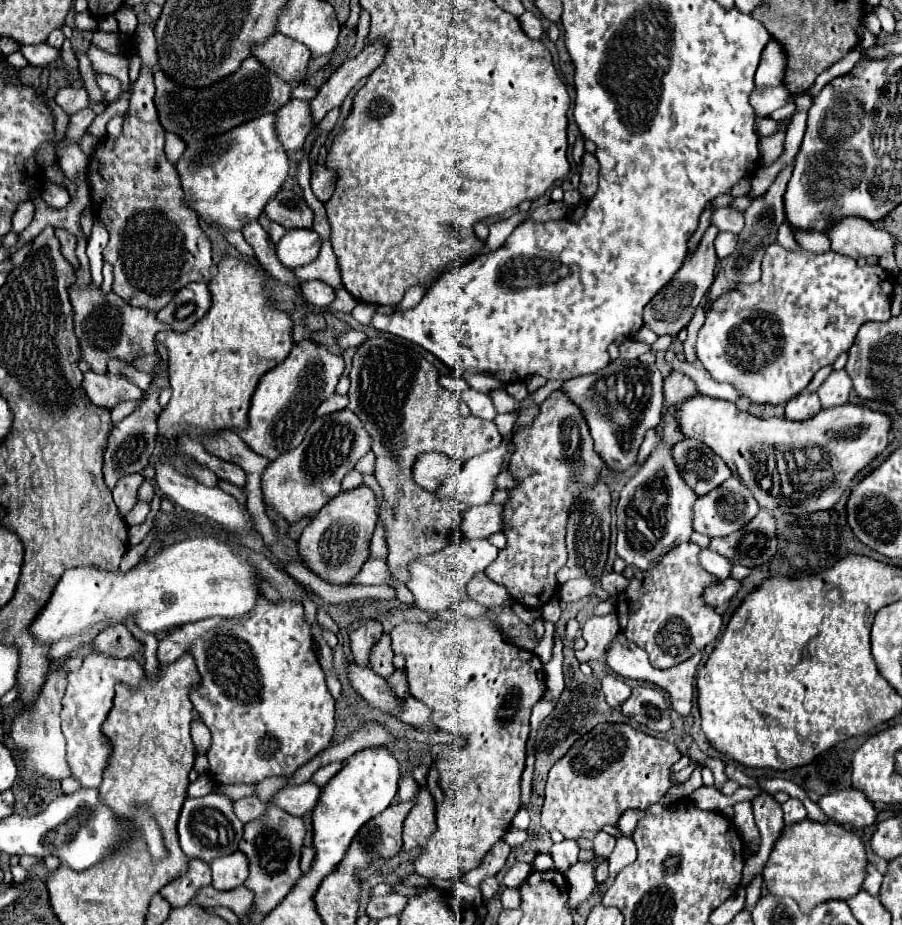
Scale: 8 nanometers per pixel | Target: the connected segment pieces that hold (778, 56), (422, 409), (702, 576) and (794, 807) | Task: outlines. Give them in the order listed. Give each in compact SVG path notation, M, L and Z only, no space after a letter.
M770 40L762 52L762 60L756 70L756 88L780 86L784 82L786 64L788 58L784 58L784 48L776 40Z
M382 336L368 338L358 346L350 370L350 404L348 408L364 422L372 436L376 454L376 480L384 492L384 518L388 540L388 566L396 580L408 582L406 566L418 554L438 552L462 538L458 528L460 512L468 504L442 502L436 494L420 488L412 480L412 464L422 452L440 452L456 460L468 460L500 446L502 436L494 422L476 416L462 416L458 410L460 396L438 384L436 368Z
M684 542L672 548L654 568L642 572L636 566L626 566L624 576L630 578L628 588L618 596L618 616L628 616L622 634L644 648L652 666L672 668L696 652L702 652L716 640L722 618L702 600L702 588L716 578L700 568L700 548L694 542Z
M798 798L786 800L782 804L782 810L784 810L784 822L786 822L786 826L796 824L796 822L800 822L800 820L806 818L806 808L804 808L804 804Z

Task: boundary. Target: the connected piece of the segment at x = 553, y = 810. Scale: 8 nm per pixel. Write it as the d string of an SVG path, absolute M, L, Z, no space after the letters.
M598 724L594 730L584 734L574 742L574 746L562 756L548 772L546 796L542 806L542 828L548 832L558 830L564 838L588 838L594 840L604 824L616 824L628 808L646 810L648 806L660 802L670 782L670 766L680 760L680 752L674 744L664 738L648 736L640 730L634 730L630 724Z

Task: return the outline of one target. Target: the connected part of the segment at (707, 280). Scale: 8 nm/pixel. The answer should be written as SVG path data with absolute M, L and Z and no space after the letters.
M710 226L704 232L696 252L684 262L684 266L678 270L674 280L668 286L664 286L664 290L660 290L660 294L656 294L656 298L644 310L644 318L654 318L656 322L658 320L668 320L668 334L672 334L672 336L676 336L690 322L696 306L700 304L700 300L704 298L704 294L708 292L708 288L714 282L714 268L718 264L716 250L714 250L714 238L716 238L718 232L720 230L716 226Z

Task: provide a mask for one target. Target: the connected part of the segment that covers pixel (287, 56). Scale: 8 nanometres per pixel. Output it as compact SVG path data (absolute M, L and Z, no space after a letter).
M276 30L274 34L268 36L266 42L254 44L250 50L260 62L268 64L282 80L296 78L304 82L308 60L310 60L310 52L304 44Z

